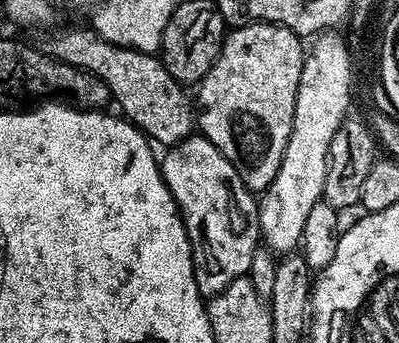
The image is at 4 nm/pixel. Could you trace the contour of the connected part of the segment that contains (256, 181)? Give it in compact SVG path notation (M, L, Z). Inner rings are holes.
M255 21L234 28L221 45L217 61L199 82L195 101L199 106L195 121L200 136L207 138L239 171L248 189L264 191L275 179L281 166L287 139L293 130L295 99L299 91L299 79L305 66L306 50L301 49L302 38L286 25L274 25L268 21Z

